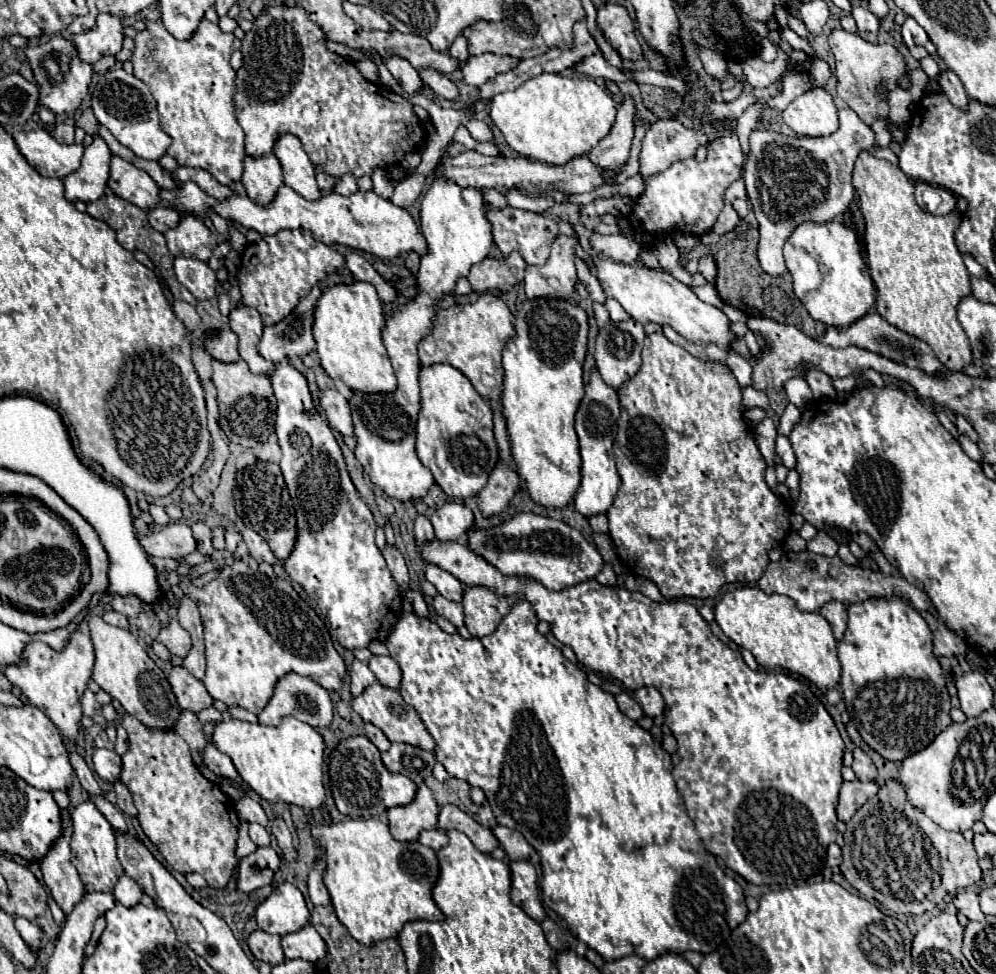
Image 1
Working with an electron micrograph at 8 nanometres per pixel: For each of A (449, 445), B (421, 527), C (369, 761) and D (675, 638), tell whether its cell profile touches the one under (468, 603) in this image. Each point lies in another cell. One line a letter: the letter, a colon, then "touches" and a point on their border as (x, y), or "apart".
A: apart
B: apart
C: apart
D: touches (490, 589)

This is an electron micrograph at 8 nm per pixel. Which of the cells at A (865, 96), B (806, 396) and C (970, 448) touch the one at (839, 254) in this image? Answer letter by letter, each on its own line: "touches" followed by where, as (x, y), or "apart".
A: apart
B: apart
C: apart

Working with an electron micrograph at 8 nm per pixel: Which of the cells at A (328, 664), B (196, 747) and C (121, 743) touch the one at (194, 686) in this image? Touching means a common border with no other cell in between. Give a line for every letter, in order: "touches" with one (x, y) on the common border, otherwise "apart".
A: touches (207, 691)
B: touches (190, 711)
C: apart

